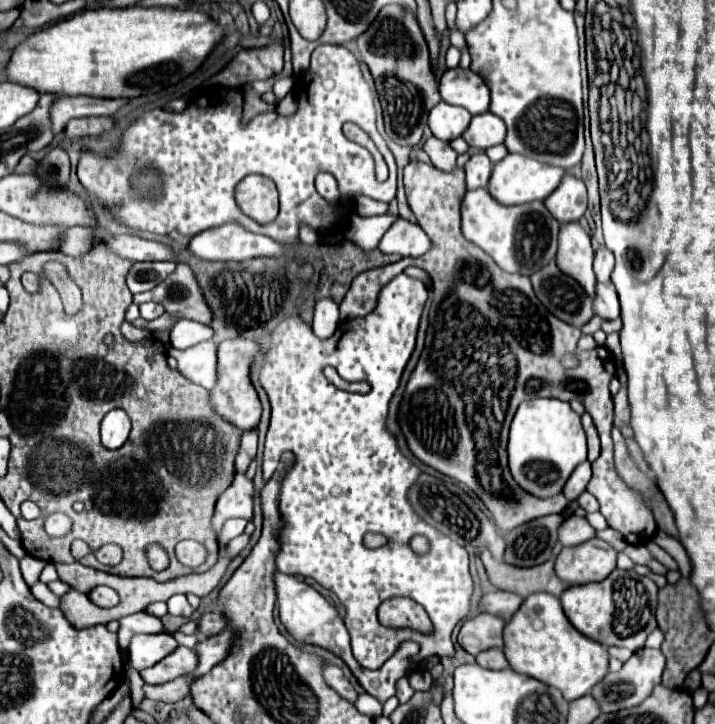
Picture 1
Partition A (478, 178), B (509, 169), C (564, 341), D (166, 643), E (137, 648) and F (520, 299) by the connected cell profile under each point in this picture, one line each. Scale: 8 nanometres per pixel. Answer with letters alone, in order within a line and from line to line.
A
B
C F
D E

